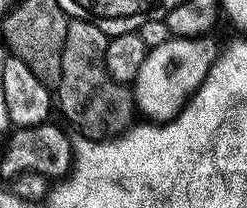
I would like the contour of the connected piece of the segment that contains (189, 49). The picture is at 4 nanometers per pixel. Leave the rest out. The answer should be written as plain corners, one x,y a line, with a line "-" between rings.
171,37
164,45
156,45
147,50
144,65
134,78
132,94
137,110
147,115
150,121
169,121
179,115
187,101
198,91
198,86
206,79
216,58
216,47
201,39
179,39

